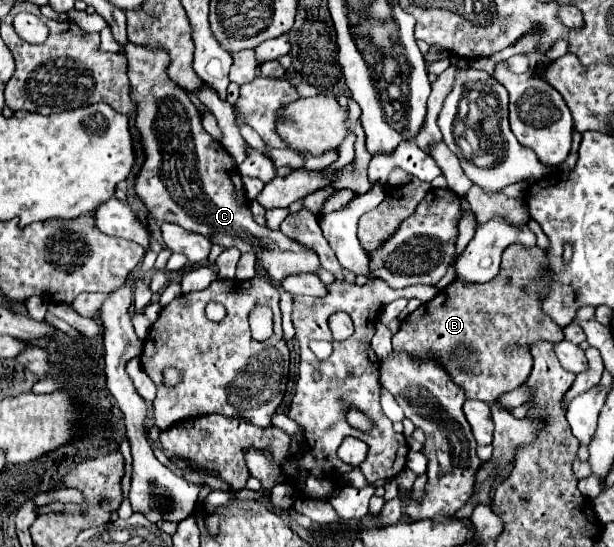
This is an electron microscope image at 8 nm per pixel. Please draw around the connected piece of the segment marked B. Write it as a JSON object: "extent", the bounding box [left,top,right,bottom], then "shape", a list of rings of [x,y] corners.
{"extent":[392,245,564,401],"shape":[[[510,245],[502,253],[500,273],[486,283],[466,283],[462,279],[452,281],[446,289],[442,289],[434,299],[428,303],[422,303],[416,311],[412,311],[400,325],[400,331],[392,337],[392,345],[398,351],[414,353],[414,357],[426,357],[434,355],[438,361],[448,361],[446,367],[450,377],[454,377],[456,385],[462,385],[466,389],[468,399],[478,401],[494,401],[502,393],[508,393],[520,385],[524,385],[526,377],[532,369],[532,355],[530,345],[546,339],[546,341],[562,341],[564,333],[562,327],[550,319],[542,307],[540,297],[550,287],[550,279],[546,277],[548,269],[548,257],[542,249],[522,249],[522,245]]]}

